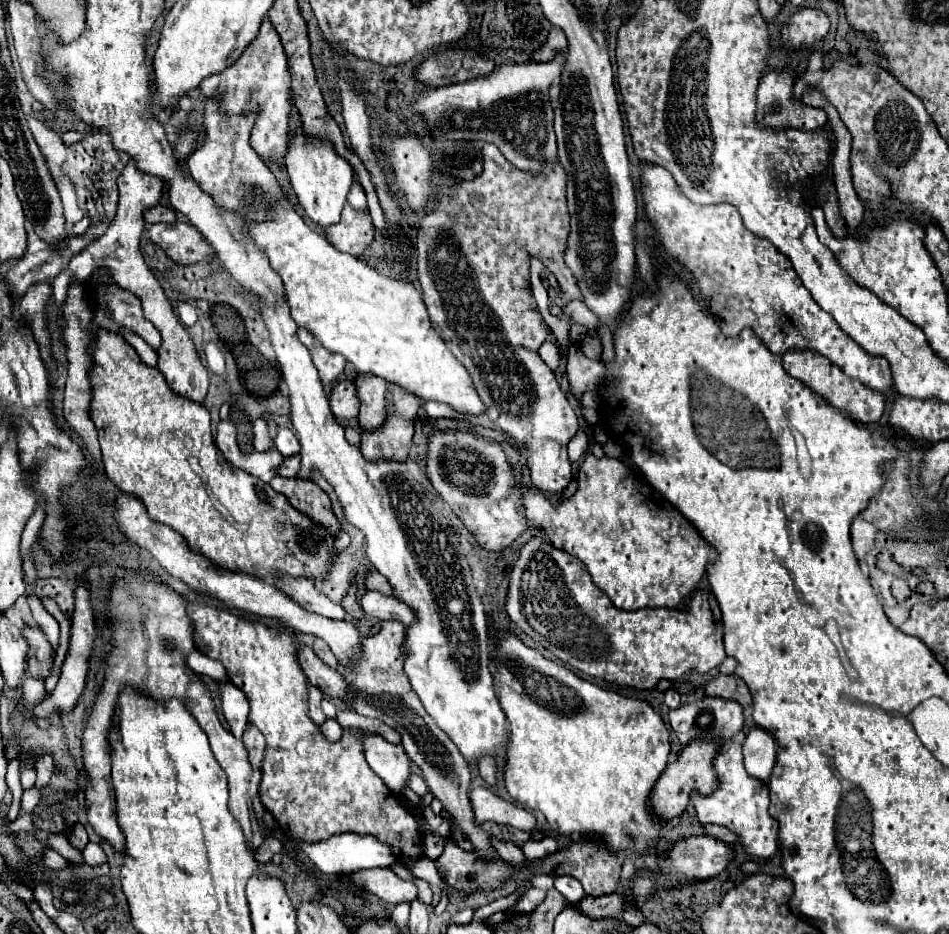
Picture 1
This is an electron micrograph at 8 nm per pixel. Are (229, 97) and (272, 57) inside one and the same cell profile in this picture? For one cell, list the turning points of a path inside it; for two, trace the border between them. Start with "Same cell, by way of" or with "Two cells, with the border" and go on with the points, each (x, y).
Same cell, by way of (242, 97), (256, 83), (271, 79)

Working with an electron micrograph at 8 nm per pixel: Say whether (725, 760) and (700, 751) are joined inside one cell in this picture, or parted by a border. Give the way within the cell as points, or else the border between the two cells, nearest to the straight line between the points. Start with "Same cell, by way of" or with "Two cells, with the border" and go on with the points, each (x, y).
Two cells, with the border (690, 803), (690, 793), (693, 790), (698, 790), (706, 795), (716, 790), (718, 780), (713, 768), (713, 760), (721, 746)

